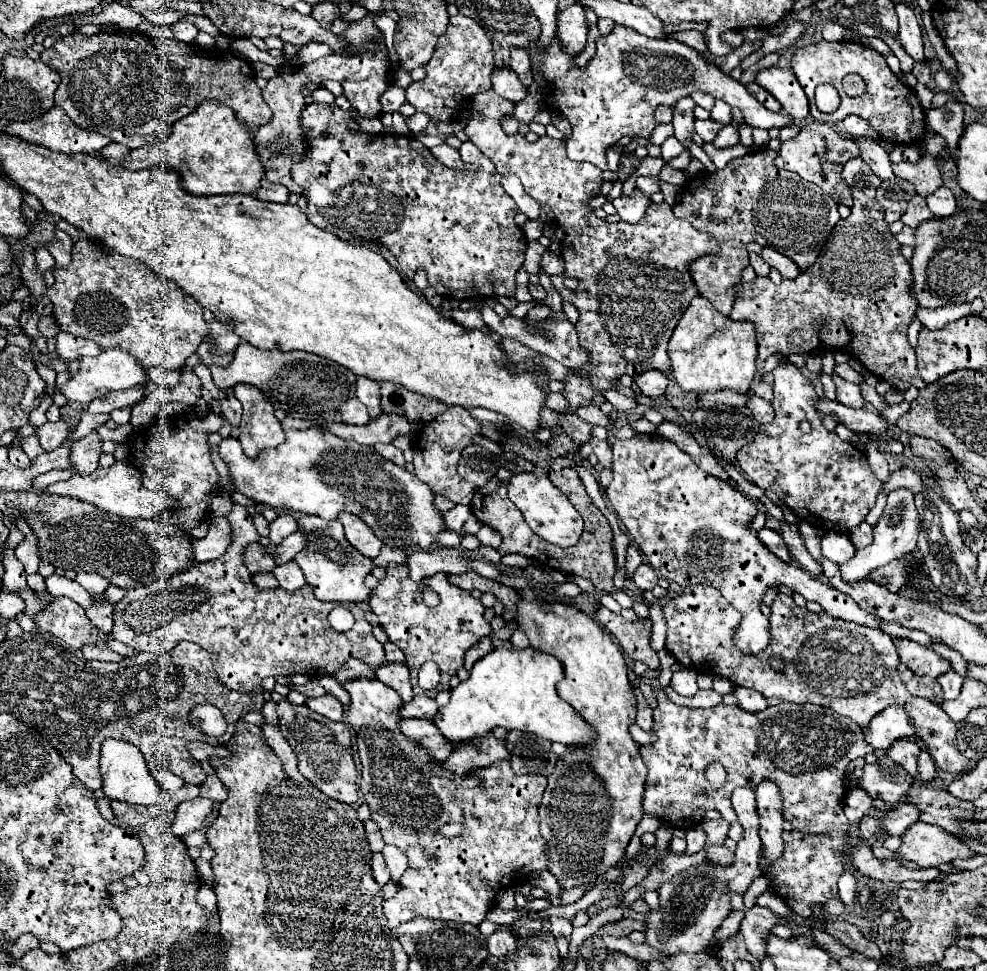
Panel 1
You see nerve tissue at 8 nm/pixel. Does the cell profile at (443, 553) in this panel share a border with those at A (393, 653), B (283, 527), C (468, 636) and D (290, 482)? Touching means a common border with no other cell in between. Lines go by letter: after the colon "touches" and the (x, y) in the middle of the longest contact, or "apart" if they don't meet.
A: apart
B: apart
C: touches (422, 578)
D: touches (425, 548)

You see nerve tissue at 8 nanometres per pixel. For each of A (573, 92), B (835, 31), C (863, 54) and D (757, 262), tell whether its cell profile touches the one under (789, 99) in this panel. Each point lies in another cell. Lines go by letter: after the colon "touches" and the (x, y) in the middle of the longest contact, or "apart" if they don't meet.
A: touches (788, 115)
B: apart
C: touches (803, 90)
D: apart

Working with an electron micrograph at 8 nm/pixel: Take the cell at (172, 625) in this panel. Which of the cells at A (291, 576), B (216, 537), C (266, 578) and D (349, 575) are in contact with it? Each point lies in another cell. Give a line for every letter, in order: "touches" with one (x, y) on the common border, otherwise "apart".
A: touches (289, 589)
B: touches (229, 545)
C: touches (261, 587)
D: touches (326, 602)

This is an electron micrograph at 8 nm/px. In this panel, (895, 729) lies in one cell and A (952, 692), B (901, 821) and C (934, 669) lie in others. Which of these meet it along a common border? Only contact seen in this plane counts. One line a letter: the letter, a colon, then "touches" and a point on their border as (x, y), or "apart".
A: apart
B: apart
C: apart

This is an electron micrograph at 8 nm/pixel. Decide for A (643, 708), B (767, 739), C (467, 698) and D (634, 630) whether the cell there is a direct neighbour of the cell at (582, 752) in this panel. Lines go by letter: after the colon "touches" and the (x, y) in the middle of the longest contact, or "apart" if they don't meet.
A: touches (636, 703)
B: touches (646, 777)
C: touches (567, 701)
D: touches (611, 638)

